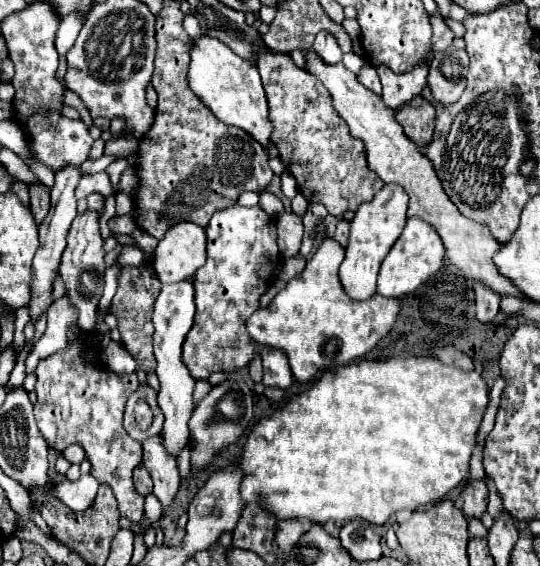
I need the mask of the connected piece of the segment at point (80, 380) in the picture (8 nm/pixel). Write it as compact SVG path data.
M79 333L73 339L67 339L67 347L41 359L35 375L35 419L41 435L51 449L63 451L67 445L81 445L85 451L85 459L91 463L91 475L113 489L119 511L133 523L143 517L143 501L133 487L133 469L141 465L143 449L141 445L127 435L123 429L123 409L129 395L139 387L137 375L119 375L103 365L99 357L83 359L83 353L97 351L99 343L89 333Z

